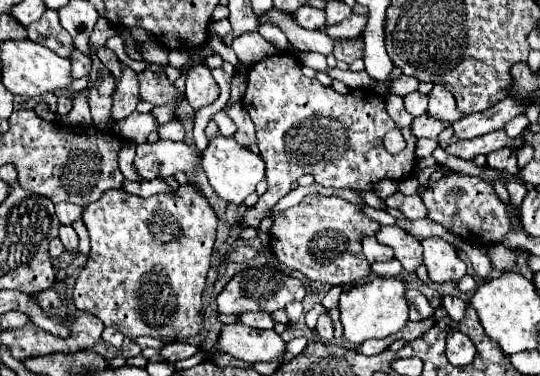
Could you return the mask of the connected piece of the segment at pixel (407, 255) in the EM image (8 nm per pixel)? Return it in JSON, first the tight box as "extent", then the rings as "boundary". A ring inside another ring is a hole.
{"extent":[375,225,423,273],"boundary":[[[399,225],[381,227],[375,237],[381,245],[389,245],[395,251],[395,257],[401,261],[405,271],[413,273],[423,263],[423,247],[419,239],[415,239],[411,233],[407,233]]]}

